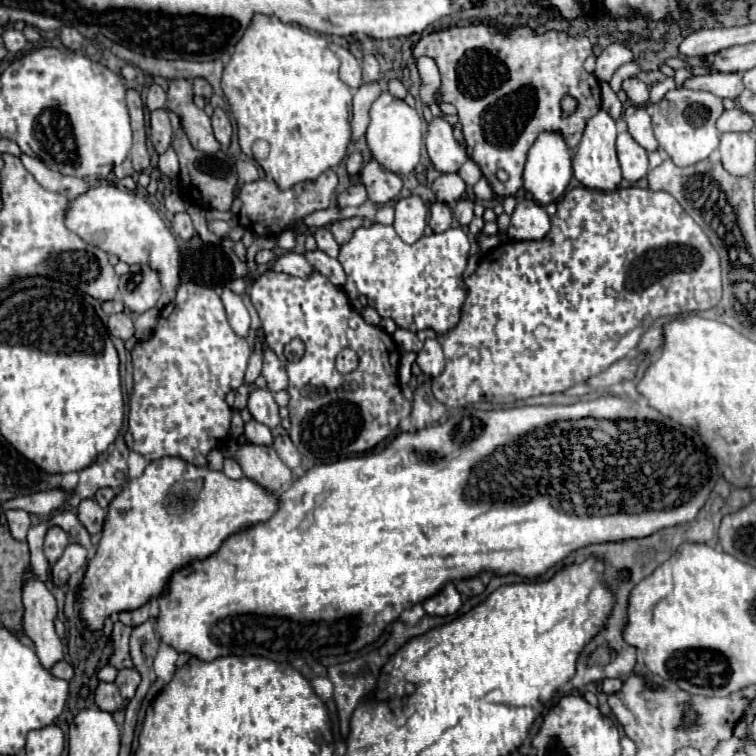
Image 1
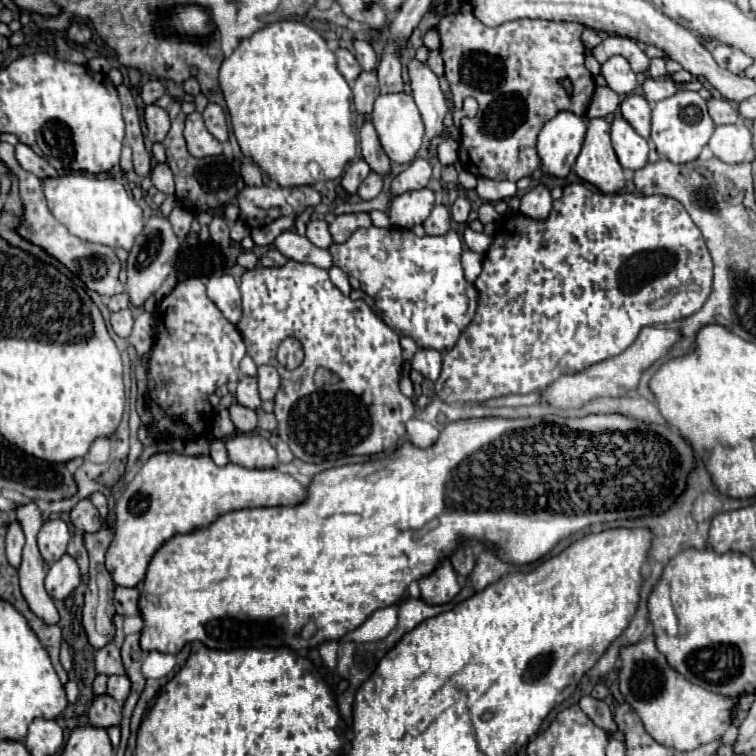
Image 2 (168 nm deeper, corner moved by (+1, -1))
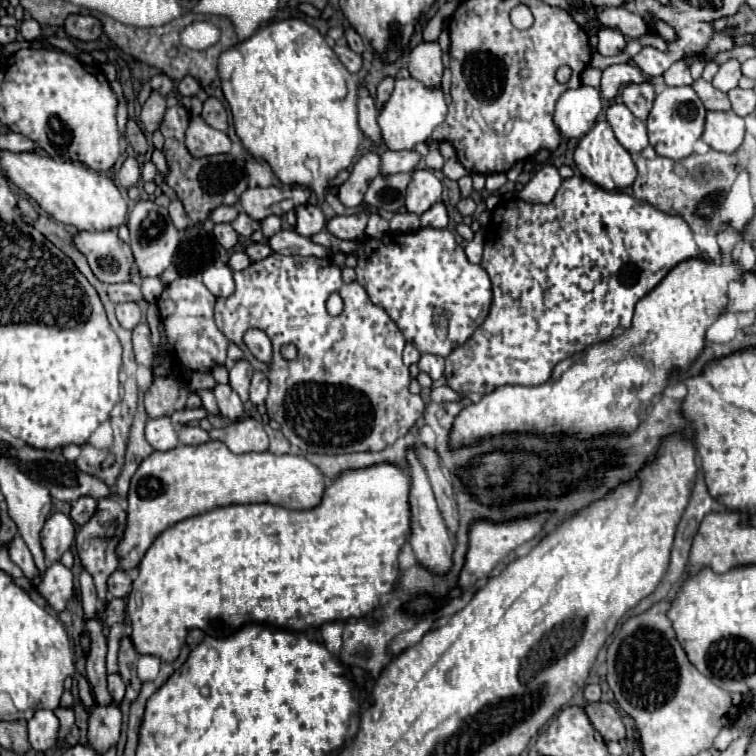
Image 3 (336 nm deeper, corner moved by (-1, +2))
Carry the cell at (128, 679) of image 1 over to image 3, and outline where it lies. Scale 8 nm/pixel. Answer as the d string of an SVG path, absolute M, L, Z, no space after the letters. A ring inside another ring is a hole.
M109 674L107 676L107 684L109 684L109 694L113 698L113 702L121 702L125 696L125 682L121 680L119 674Z

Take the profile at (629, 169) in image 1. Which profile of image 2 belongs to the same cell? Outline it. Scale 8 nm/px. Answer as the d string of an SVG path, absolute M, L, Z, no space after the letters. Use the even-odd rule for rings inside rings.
M615 117L611 123L611 141L613 149L619 157L619 163L625 169L641 169L647 163L649 145L647 139L643 139L635 129L621 117Z

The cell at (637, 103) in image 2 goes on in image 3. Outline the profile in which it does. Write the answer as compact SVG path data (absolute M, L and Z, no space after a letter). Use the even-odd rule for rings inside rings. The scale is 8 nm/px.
M649 82L629 84L629 86L623 88L621 98L623 98L623 104L631 110L631 114L645 122L649 112L651 112L653 100L655 100L655 90L653 90L653 86Z

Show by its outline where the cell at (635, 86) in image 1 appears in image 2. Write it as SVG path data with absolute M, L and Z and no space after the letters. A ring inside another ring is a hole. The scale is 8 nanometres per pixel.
M613 55L609 57L603 67L601 67L601 75L605 77L607 85L617 93L617 95L629 95L633 93L633 89L637 87L637 77L631 71L629 63L625 57L621 55Z

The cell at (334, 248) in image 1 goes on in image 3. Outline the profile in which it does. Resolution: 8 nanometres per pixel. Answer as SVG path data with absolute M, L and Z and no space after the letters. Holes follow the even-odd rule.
M303 204L303 206L297 206L295 212L297 212L297 226L295 226L295 230L297 230L301 236L311 238L311 236L319 234L319 232L325 228L325 222L327 222L327 220L325 220L323 212L321 212L317 206L313 206L313 204Z

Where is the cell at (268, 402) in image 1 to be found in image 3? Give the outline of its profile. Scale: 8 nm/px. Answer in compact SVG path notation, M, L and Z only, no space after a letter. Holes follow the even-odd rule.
M239 360L229 368L229 386L241 396L243 402L249 400L249 386L253 376L253 366L247 360Z

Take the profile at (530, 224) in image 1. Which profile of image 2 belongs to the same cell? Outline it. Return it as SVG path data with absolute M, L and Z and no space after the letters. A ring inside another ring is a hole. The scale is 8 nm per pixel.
M537 185L521 197L519 211L527 217L533 217L533 219L545 219L551 211L551 203L553 203L551 191L543 185Z

